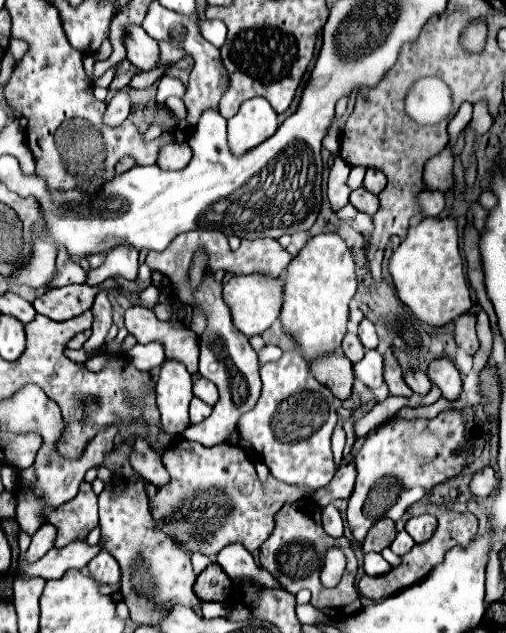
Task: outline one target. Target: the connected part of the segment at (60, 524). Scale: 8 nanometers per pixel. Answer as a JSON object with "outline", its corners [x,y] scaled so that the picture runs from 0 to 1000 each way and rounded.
{"outline":[[[162,760],[154,785],[111,804],[91,801],[87,820],[111,833],[111,864],[170,852],[170,845],[194,829],[194,785],[182,776],[182,766]]]}

